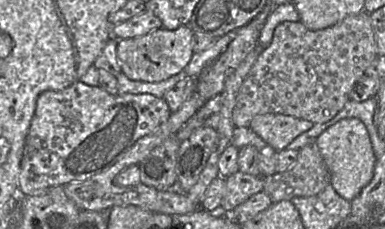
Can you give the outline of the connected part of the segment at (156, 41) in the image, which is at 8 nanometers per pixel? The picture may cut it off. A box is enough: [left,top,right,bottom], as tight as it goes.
[117,25,193,82]

